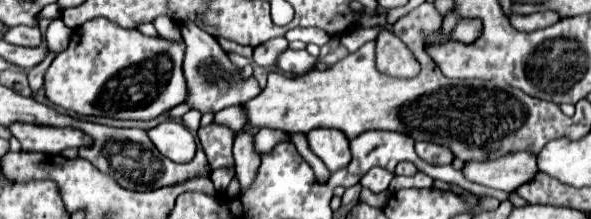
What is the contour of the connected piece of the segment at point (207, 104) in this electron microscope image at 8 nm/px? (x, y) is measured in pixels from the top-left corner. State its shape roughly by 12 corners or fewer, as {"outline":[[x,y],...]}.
{"outline":[[195,20],[181,26],[189,108],[201,114],[261,92]]}

